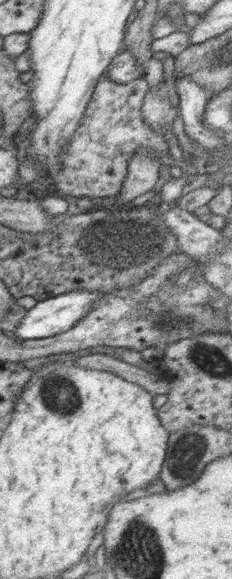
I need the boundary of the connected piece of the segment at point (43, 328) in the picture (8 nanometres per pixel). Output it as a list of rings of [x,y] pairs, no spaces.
[[[98,290],[61,292],[57,296],[39,301],[27,311],[16,327],[22,339],[44,339],[70,330],[76,322],[101,298]]]

